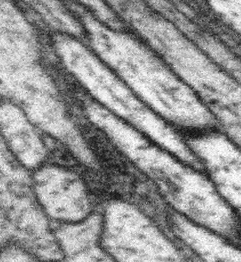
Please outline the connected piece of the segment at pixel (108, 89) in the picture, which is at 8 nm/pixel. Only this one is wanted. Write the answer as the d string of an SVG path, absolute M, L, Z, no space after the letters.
M51 34L51 43L57 57L61 59L62 66L75 76L76 81L83 85L83 89L95 100L102 104L107 110L122 118L127 124L137 129L145 138L161 150L172 154L177 161L193 168L197 173L209 178L209 173L205 169L203 162L187 147L183 135L175 131L171 125L161 118L152 108L143 103L117 76L117 73L109 66L105 65L87 46L81 41L67 34Z

